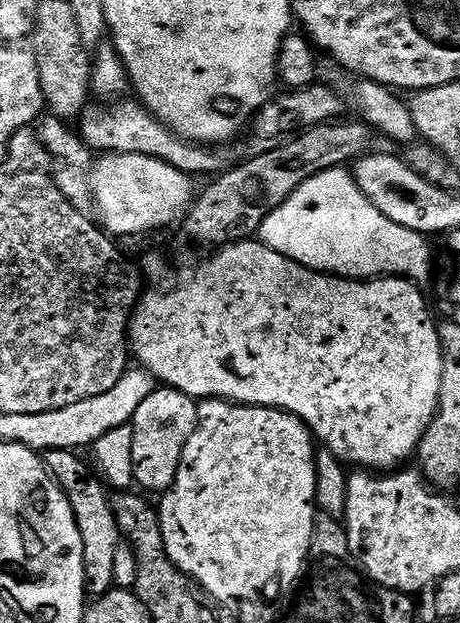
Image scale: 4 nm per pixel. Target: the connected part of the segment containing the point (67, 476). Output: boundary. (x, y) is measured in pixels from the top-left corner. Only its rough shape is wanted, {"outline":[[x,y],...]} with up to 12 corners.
{"outline":[[72,449],[44,454],[83,539],[85,588],[114,588],[110,490]]}

